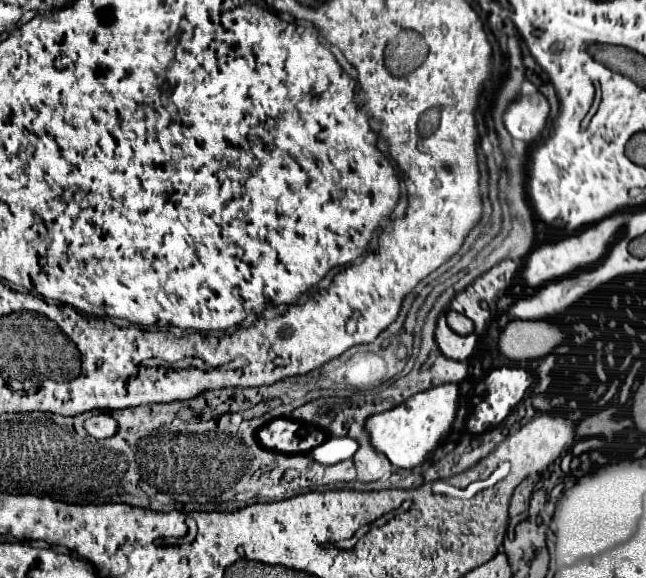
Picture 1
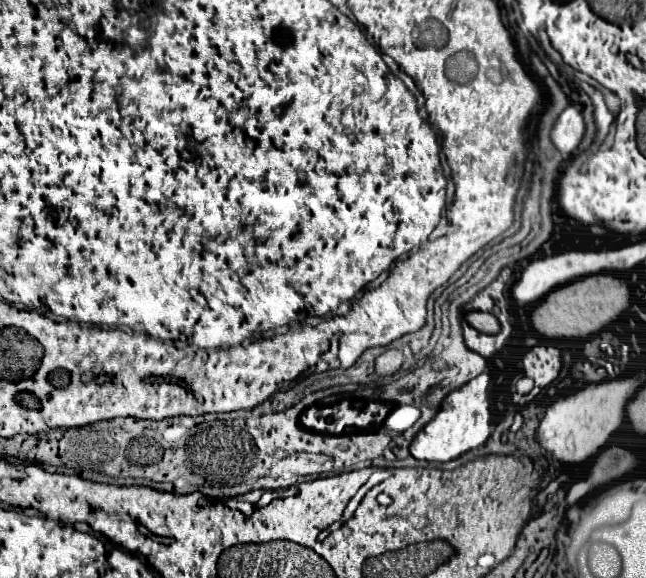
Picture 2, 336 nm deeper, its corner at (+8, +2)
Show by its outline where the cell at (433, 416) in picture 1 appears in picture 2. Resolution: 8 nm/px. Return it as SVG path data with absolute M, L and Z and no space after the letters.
M481 374L475 380L467 382L467 386L461 386L459 390L453 390L441 404L441 410L437 416L415 436L411 444L411 454L417 460L429 460L429 462L447 462L453 460L469 450L479 448L487 442L491 434L491 378L489 374Z

